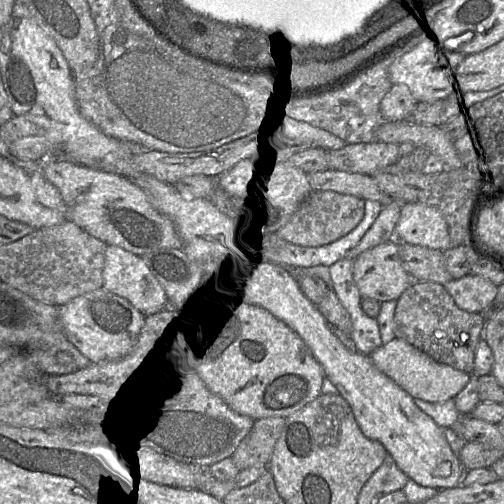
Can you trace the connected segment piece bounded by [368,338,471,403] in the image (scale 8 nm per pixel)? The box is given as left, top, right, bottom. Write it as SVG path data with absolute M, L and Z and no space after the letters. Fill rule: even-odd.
M394 338L381 345L368 356L381 372L391 378L414 399L427 402L438 403L455 398L470 379L471 373L439 363L425 352L399 338Z

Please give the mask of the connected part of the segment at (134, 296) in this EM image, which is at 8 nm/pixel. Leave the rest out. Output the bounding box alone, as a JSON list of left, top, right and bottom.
[102,243,168,316]

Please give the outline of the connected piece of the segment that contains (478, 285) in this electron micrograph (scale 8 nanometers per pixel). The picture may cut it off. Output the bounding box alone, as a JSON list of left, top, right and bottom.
[445,274,498,313]

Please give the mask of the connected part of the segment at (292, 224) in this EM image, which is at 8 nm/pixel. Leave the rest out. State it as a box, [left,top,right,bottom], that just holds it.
[279,191,365,247]

